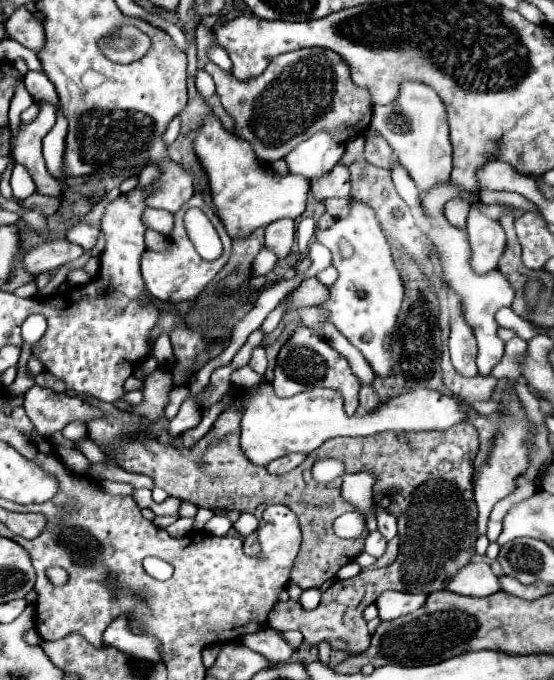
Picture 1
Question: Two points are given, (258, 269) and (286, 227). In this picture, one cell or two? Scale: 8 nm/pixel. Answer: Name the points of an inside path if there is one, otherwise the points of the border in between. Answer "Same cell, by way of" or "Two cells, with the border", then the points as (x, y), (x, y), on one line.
Two cells, with the border (265, 246), (267, 249), (270, 249), (277, 256), (278, 262)

